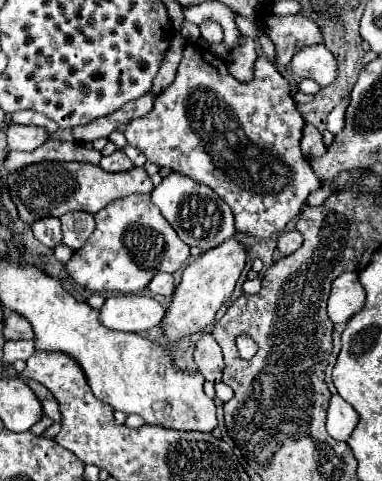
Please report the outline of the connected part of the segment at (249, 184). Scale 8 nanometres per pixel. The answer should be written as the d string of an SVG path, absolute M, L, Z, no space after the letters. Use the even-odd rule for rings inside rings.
M187 44L183 48L183 58L177 66L173 84L155 98L151 112L131 120L123 134L131 146L147 156L149 162L187 174L189 178L211 186L211 190L223 196L233 210L235 228L239 232L253 234L257 238L269 238L271 234L281 232L287 222L299 214L307 196L319 188L319 180L299 148L303 126L305 120L297 110L297 104L291 100L291 88L287 80L265 56L255 60L253 80L239 82L229 72L225 60Z

